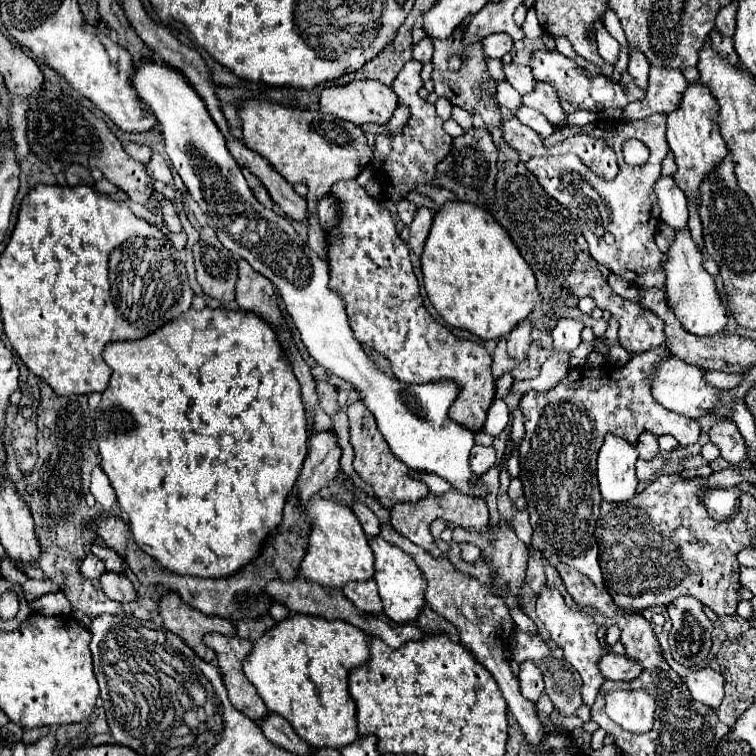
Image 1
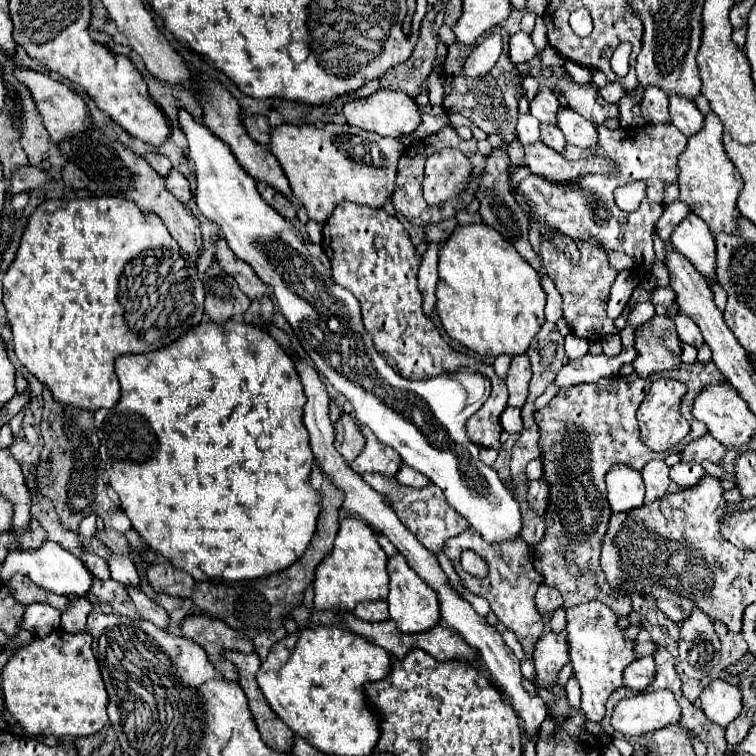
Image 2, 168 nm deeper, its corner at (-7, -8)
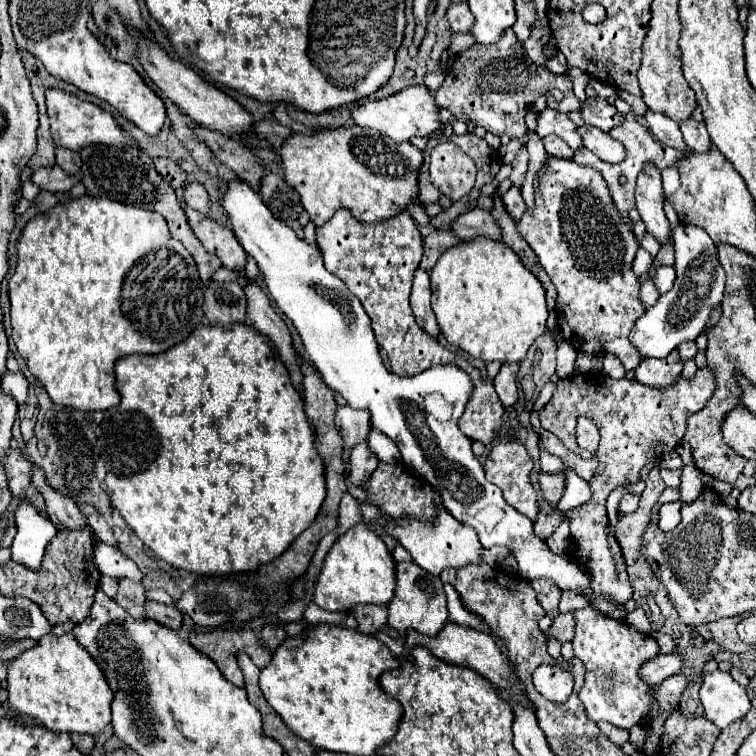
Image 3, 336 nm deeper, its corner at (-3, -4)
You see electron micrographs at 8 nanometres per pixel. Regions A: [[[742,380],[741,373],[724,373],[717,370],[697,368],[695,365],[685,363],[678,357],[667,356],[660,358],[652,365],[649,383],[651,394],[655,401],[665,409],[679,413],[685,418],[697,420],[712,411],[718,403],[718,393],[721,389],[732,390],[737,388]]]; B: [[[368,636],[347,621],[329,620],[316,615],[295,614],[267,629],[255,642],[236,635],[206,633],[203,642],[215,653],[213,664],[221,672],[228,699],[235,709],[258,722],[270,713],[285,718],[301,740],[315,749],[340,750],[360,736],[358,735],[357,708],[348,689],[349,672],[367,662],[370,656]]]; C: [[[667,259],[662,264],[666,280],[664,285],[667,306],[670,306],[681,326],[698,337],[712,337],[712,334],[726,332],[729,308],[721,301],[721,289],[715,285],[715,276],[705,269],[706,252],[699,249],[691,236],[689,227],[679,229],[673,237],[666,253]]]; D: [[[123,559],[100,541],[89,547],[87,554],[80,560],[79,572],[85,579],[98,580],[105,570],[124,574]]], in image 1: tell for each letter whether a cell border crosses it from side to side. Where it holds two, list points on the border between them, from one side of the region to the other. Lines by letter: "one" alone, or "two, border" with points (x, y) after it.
A: two, border (703, 370), (703, 378), (719, 390)
B: two, border (253, 642), (251, 648), (244, 656), (241, 667), (244, 675), (253, 685), (268, 711)
C: one
D: two, border (88, 551), (91, 551), (103, 563), (106, 569)

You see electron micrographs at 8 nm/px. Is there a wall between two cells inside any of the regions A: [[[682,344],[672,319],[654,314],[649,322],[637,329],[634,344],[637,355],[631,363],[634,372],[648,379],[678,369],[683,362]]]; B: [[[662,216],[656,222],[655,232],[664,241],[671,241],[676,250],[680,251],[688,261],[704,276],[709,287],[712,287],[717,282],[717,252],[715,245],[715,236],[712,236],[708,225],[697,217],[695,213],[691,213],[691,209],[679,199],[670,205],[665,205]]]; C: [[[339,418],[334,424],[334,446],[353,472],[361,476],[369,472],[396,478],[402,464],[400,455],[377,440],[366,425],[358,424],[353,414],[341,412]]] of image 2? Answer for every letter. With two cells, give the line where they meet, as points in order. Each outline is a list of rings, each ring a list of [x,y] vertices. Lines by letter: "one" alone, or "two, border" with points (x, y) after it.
A: one
B: two, border (690, 212), (673, 229), (669, 235), (669, 240)
C: two, border (359, 424), (358, 428), (364, 437), (364, 444), (359, 453), (348, 463)

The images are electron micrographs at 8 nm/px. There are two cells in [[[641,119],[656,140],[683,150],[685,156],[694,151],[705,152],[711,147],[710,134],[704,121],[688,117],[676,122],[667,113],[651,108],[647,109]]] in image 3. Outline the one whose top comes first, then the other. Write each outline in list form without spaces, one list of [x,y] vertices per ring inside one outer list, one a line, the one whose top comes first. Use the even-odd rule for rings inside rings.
[[[649,108],[641,119],[656,140],[676,149],[683,150],[685,156],[691,153],[690,149],[684,144],[678,122],[668,117],[667,113]]]
[[[688,117],[678,122],[683,141],[691,152],[705,152],[710,149],[711,139],[704,121],[696,121],[693,117]]]

